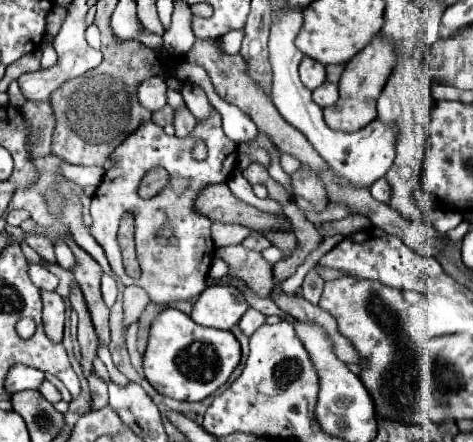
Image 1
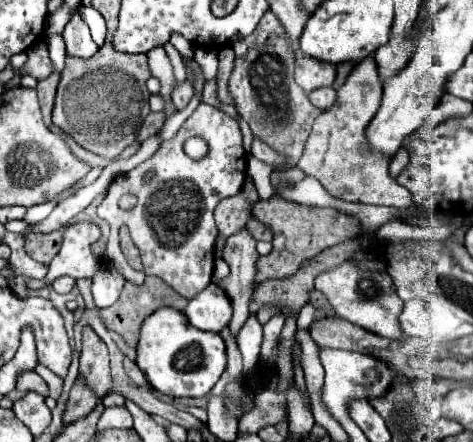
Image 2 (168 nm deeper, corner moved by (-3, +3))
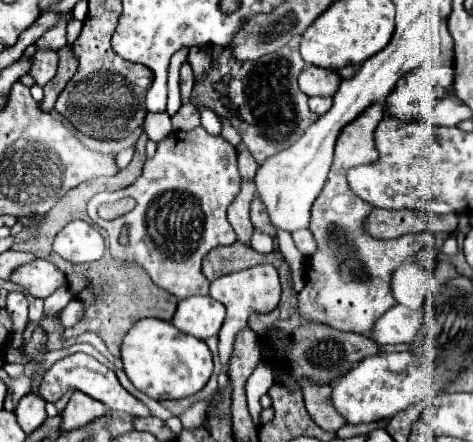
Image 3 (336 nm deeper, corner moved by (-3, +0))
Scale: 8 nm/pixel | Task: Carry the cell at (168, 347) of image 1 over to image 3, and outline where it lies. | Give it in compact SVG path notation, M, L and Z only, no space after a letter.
M147 317L123 339L123 369L131 383L151 399L183 399L201 391L213 373L213 355L203 339L177 331L171 321Z

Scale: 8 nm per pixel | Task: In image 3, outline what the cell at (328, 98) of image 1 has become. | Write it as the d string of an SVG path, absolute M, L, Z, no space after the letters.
M309 97L309 109L317 115L323 115L331 109L333 99L331 97Z

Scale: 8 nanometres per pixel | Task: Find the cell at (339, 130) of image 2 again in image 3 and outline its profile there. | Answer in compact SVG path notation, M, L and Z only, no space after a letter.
M373 103L355 121L343 127L337 137L335 159L329 177L311 209L309 229L317 241L317 253L306 262L307 283L299 293L299 307L307 319L321 321L341 331L357 331L367 337L371 337L375 321L397 305L389 289L391 273L395 267L419 249L433 245L433 239L409 239L405 235L399 239L379 241L363 233L361 223L373 205L357 199L357 195L349 189L347 171L352 166L375 163L379 159L379 151L375 147L375 129L381 119L383 103Z

